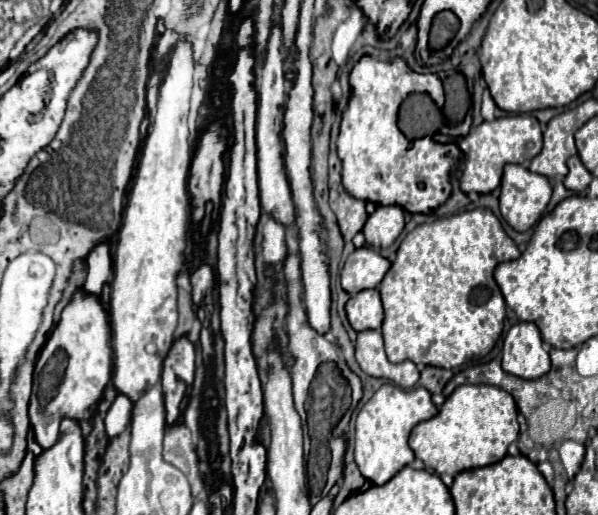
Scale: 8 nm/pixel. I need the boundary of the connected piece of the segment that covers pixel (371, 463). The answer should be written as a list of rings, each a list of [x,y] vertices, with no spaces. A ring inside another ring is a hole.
[[[384,383],[372,399],[360,409],[356,417],[356,447],[354,461],[360,473],[374,485],[384,485],[392,479],[402,467],[414,461],[414,453],[408,447],[408,435],[414,425],[420,421],[432,419],[438,413],[436,405],[430,399],[430,393],[422,387],[402,389],[390,383]]]

